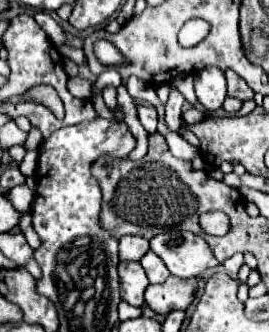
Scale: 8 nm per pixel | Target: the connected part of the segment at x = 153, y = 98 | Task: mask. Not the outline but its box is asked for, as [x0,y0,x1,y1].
[126,75,170,135]

